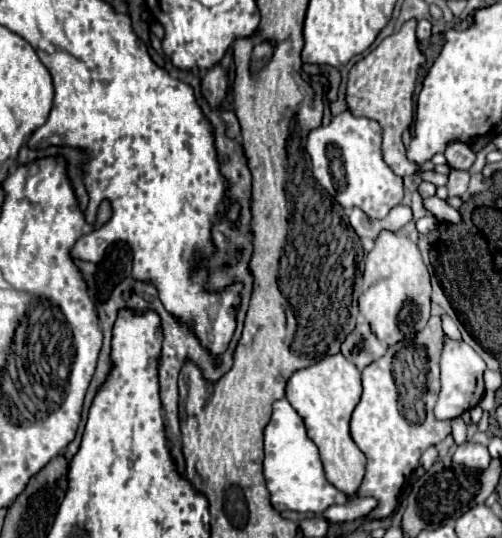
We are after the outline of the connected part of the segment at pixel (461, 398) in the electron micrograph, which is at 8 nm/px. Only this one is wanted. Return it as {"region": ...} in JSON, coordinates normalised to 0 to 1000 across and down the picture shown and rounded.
{"region":[[[886,625],[882,647],[878,647],[878,665],[875,665],[875,684],[878,684],[878,729],[867,751],[867,773],[871,781],[890,781],[890,777],[910,777],[934,758],[950,755],[966,732],[966,673],[962,665],[922,632],[902,632]]]}

